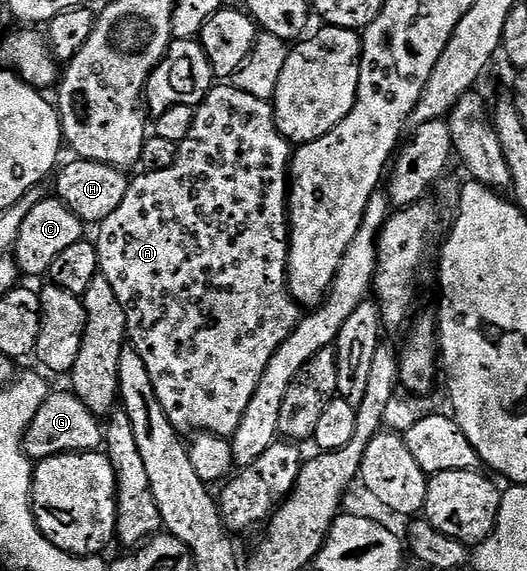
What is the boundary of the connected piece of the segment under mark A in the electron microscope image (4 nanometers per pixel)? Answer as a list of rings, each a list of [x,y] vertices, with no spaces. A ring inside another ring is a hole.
[[[232,83],[214,84],[213,90],[196,106],[196,110],[195,123],[191,123],[187,139],[179,143],[177,162],[163,171],[142,172],[141,177],[134,176],[129,182],[127,195],[123,195],[123,203],[119,203],[119,207],[115,207],[115,211],[111,211],[111,215],[100,222],[98,229],[101,230],[95,236],[95,244],[100,276],[105,277],[111,287],[115,287],[119,307],[123,307],[125,312],[128,344],[139,351],[139,359],[143,359],[143,364],[147,366],[147,375],[151,375],[155,395],[159,395],[159,403],[167,419],[171,419],[173,426],[182,435],[196,431],[229,439],[239,423],[243,423],[247,403],[251,403],[251,395],[255,395],[255,387],[259,387],[259,379],[267,363],[271,363],[275,351],[297,330],[297,322],[303,316],[289,293],[291,142],[279,131],[272,104],[255,99],[255,95],[247,95],[247,91],[239,91]]]

